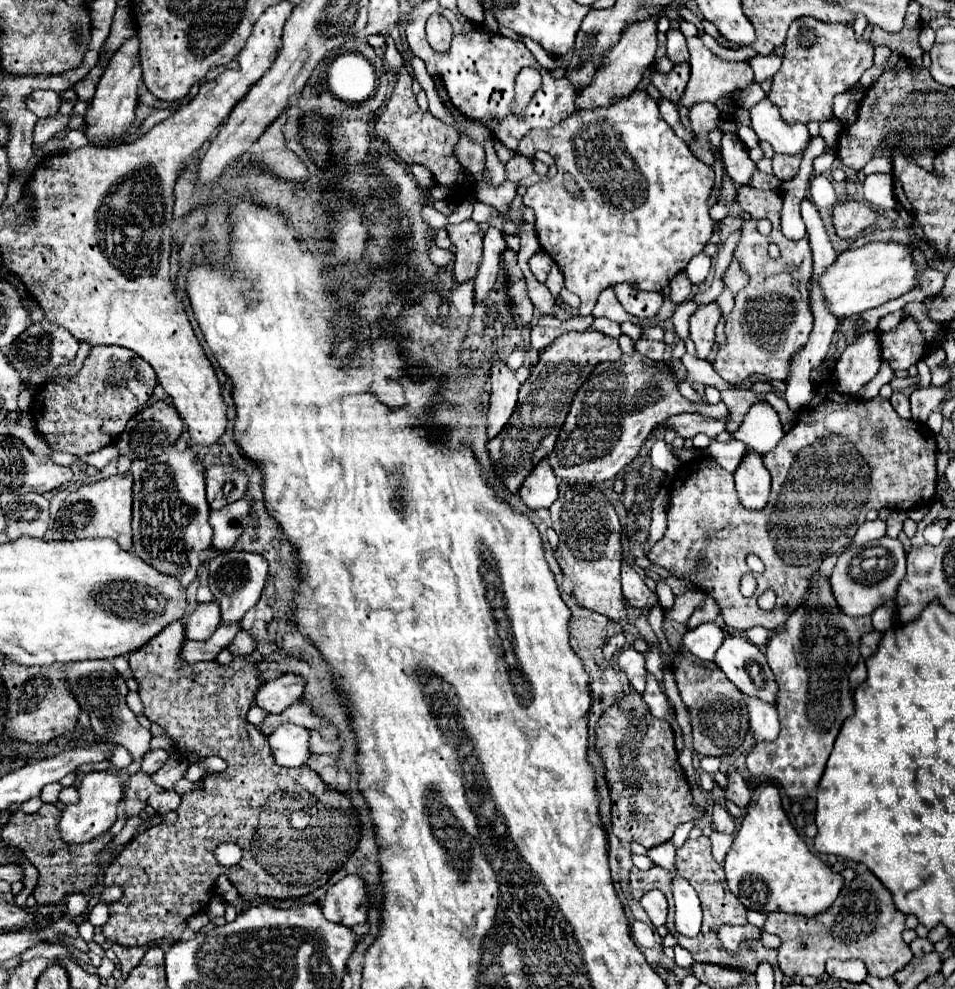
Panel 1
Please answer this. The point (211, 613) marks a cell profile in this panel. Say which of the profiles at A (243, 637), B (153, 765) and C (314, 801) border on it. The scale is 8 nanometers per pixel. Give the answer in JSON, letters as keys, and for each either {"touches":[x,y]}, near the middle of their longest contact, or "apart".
{"A":"apart","B":"apart","C":{"touches":[184,629]}}

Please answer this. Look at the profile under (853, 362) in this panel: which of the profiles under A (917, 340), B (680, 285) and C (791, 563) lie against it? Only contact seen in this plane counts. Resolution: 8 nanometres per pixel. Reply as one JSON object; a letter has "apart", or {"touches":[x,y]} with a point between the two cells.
{"A":{"touches":[879,347]},"B":"apart","C":{"touches":[841,391]}}

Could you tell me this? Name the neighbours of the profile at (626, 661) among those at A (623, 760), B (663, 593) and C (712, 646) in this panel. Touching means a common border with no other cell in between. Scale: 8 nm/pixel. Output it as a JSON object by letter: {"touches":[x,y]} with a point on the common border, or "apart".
{"A":{"touches":[634,689]},"B":"apart","C":"apart"}

